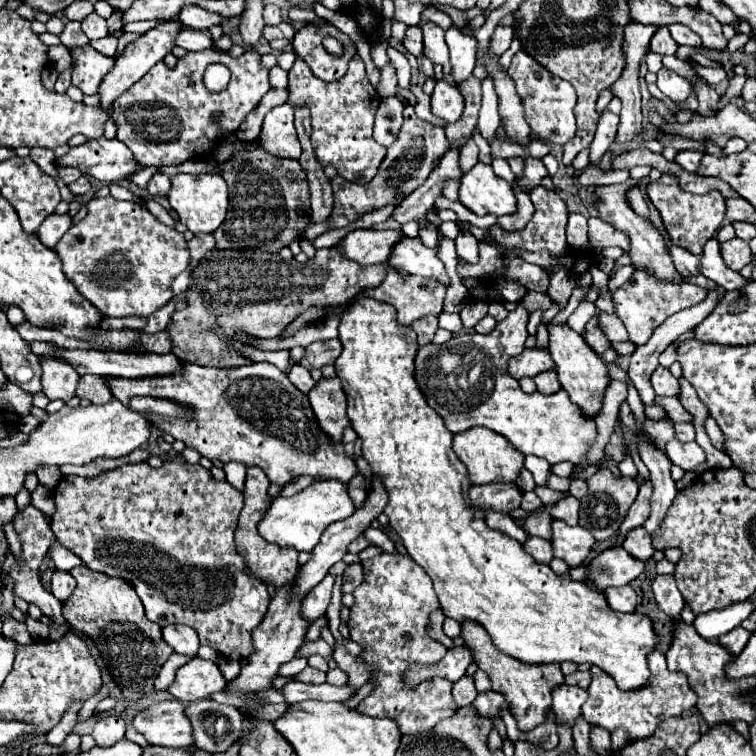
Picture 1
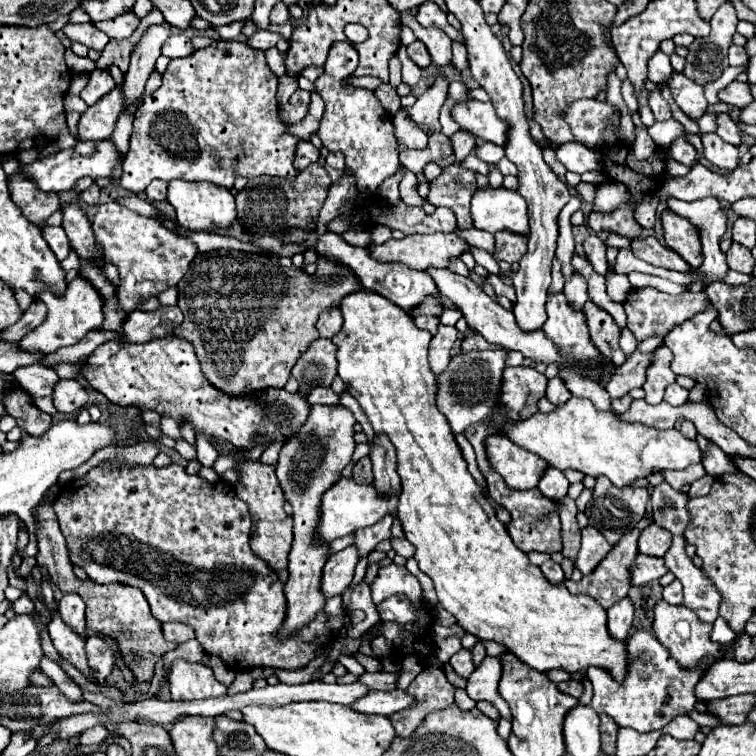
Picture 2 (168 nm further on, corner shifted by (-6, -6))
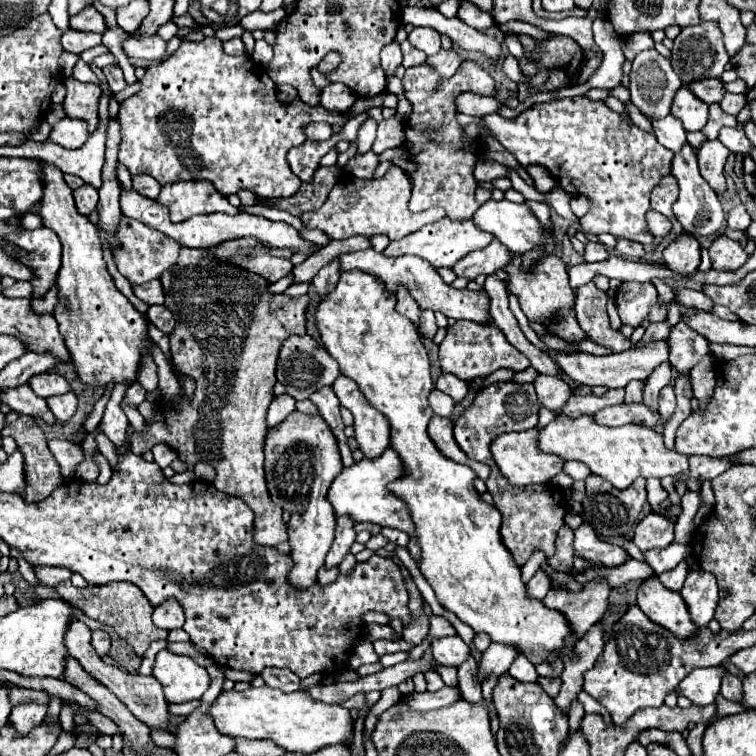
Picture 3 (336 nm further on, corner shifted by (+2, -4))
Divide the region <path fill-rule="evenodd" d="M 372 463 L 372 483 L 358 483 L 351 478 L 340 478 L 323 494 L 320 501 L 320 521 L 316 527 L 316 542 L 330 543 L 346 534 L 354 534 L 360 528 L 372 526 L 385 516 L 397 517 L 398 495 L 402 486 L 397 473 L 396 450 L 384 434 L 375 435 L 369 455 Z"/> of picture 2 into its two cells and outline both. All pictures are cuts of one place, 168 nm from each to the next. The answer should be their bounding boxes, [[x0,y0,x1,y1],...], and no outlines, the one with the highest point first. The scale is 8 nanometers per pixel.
[[369,434,402,495],[316,478,398,543]]

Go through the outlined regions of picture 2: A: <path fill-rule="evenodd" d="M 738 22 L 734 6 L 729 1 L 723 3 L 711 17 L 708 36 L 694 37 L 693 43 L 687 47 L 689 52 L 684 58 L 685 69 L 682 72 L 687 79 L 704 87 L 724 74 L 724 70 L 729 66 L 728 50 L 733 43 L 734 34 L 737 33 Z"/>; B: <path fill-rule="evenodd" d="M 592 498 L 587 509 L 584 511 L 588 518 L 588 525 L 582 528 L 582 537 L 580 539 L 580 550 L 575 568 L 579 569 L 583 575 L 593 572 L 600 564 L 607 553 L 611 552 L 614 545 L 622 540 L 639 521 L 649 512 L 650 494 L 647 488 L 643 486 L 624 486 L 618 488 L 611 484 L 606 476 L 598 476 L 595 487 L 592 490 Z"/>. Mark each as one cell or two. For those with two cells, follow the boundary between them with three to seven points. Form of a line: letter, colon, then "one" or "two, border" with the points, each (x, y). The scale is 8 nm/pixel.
A: one
B: two, border (588, 525), (592, 525), (613, 545)

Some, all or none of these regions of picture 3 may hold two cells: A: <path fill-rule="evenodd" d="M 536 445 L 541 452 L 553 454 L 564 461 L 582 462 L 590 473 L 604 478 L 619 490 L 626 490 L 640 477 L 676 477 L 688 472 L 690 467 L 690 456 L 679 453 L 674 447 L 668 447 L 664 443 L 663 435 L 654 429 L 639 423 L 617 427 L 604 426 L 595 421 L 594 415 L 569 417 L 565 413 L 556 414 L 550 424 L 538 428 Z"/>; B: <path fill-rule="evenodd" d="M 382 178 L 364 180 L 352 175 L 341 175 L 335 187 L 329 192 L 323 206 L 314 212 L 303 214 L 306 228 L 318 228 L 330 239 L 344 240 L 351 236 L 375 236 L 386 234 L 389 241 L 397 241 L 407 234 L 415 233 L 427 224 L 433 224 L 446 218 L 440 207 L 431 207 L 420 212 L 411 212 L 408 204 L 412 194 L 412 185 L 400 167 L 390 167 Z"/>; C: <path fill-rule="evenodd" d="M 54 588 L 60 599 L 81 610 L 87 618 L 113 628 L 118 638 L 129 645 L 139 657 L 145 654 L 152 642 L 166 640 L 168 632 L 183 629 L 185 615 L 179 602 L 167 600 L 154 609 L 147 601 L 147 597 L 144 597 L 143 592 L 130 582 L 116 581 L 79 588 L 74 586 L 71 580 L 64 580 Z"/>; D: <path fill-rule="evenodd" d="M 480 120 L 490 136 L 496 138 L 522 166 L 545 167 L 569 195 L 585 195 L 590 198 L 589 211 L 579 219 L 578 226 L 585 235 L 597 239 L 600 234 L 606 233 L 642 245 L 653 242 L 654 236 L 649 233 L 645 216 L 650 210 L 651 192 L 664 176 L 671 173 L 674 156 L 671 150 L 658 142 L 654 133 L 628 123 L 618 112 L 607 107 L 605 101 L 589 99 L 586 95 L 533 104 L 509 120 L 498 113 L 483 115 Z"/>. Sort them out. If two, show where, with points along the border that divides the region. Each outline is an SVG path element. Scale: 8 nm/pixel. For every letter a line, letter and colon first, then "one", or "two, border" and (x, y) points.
A: one
B: one
C: two, border (154, 609), (151, 620), (158, 627), (168, 631)
D: one

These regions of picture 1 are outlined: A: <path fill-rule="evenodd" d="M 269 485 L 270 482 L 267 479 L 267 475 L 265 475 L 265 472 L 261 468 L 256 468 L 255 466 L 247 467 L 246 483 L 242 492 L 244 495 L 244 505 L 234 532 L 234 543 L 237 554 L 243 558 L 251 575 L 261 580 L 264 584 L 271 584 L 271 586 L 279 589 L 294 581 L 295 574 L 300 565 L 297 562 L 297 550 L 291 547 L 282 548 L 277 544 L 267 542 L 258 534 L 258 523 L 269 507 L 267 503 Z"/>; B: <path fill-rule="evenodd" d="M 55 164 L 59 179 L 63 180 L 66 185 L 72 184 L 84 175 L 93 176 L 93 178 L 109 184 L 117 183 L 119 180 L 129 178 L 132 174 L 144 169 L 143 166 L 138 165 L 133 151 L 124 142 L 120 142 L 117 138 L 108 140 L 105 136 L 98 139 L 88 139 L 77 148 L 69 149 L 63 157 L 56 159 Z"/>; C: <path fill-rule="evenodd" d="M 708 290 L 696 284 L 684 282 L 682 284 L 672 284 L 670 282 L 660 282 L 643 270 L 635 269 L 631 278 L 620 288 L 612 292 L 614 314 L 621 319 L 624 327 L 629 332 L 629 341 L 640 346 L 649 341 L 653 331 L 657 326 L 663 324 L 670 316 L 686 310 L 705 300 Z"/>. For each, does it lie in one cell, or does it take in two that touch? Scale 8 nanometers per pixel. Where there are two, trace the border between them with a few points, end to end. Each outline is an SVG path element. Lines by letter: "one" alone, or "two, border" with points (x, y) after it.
A: one
B: two, border (56, 165), (70, 165), (76, 167), (84, 174)
C: one

